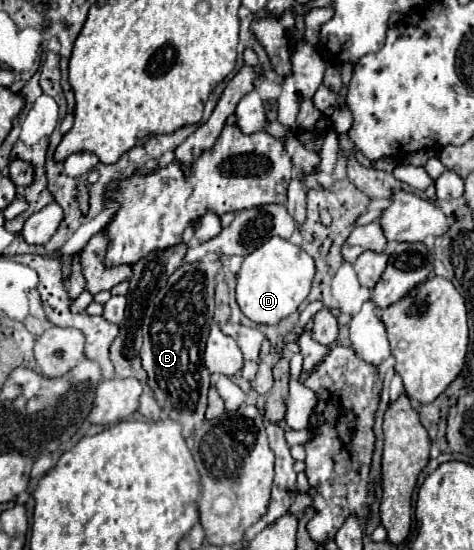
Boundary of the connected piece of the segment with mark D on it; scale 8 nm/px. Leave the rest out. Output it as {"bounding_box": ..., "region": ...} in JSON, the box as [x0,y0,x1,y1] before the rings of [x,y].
{"bounding_box":[236,238,316,326],"region":[[[270,238],[268,242],[264,242],[264,246],[260,246],[260,250],[254,250],[248,258],[244,258],[236,284],[238,306],[252,322],[274,326],[294,314],[306,300],[312,288],[314,274],[316,270],[312,256],[284,238]]]}

